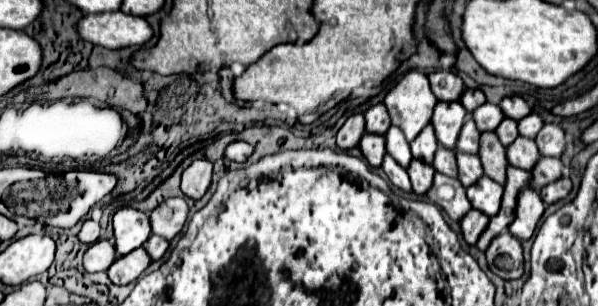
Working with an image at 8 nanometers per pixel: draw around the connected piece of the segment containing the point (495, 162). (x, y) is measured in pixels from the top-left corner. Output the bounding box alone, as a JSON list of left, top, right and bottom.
[478,133,508,185]

